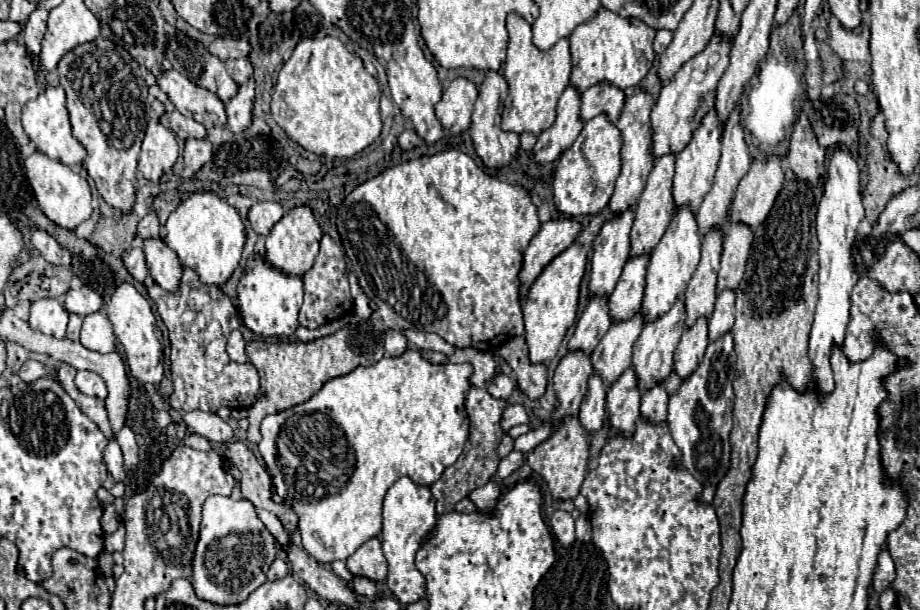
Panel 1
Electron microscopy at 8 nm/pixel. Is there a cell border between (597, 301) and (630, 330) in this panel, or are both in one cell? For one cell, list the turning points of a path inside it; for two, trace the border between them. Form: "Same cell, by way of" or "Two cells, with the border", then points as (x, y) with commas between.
Two cells, with the border (589, 355), (591, 355), (591, 353), (596, 349), (596, 346), (598, 346), (598, 344), (600, 343), (600, 340), (608, 333), (609, 327), (613, 323)

